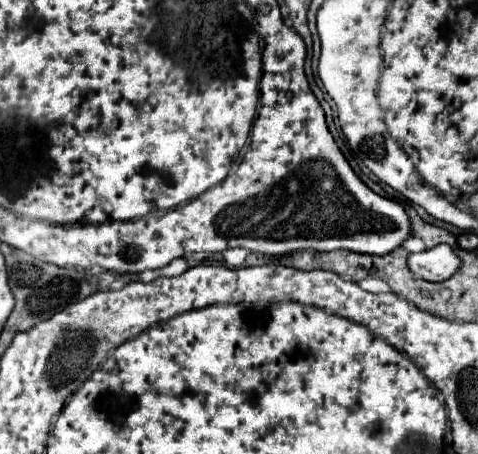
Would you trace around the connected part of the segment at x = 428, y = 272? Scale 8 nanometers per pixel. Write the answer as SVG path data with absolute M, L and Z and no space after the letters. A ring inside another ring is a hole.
M437 245L433 249L413 253L407 259L409 271L425 281L445 281L459 269L459 257L449 245Z

